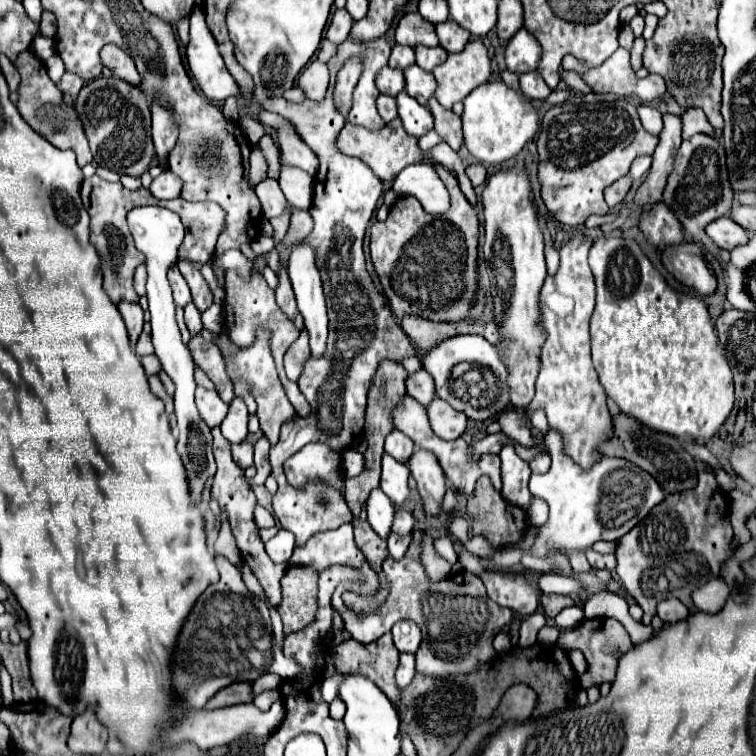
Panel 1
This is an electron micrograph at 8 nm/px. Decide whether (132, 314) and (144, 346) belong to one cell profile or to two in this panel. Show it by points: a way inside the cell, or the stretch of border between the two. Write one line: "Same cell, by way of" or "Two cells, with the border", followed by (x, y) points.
Two cells, with the border (134, 347), (137, 345), (139, 336), (143, 331), (144, 322)

